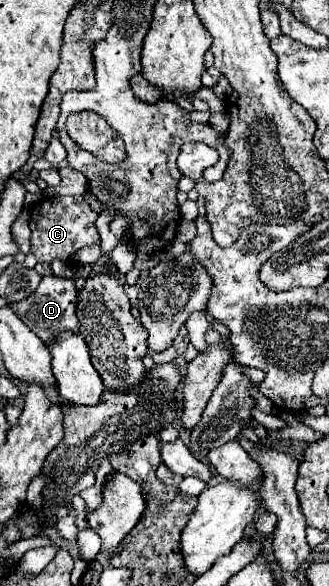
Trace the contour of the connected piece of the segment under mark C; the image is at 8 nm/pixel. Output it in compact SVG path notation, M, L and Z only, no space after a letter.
M45 197L31 209L29 229L31 229L31 253L41 263L51 263L55 259L75 263L75 253L83 247L99 245L100 236L94 223L98 214L92 211L83 197Z

